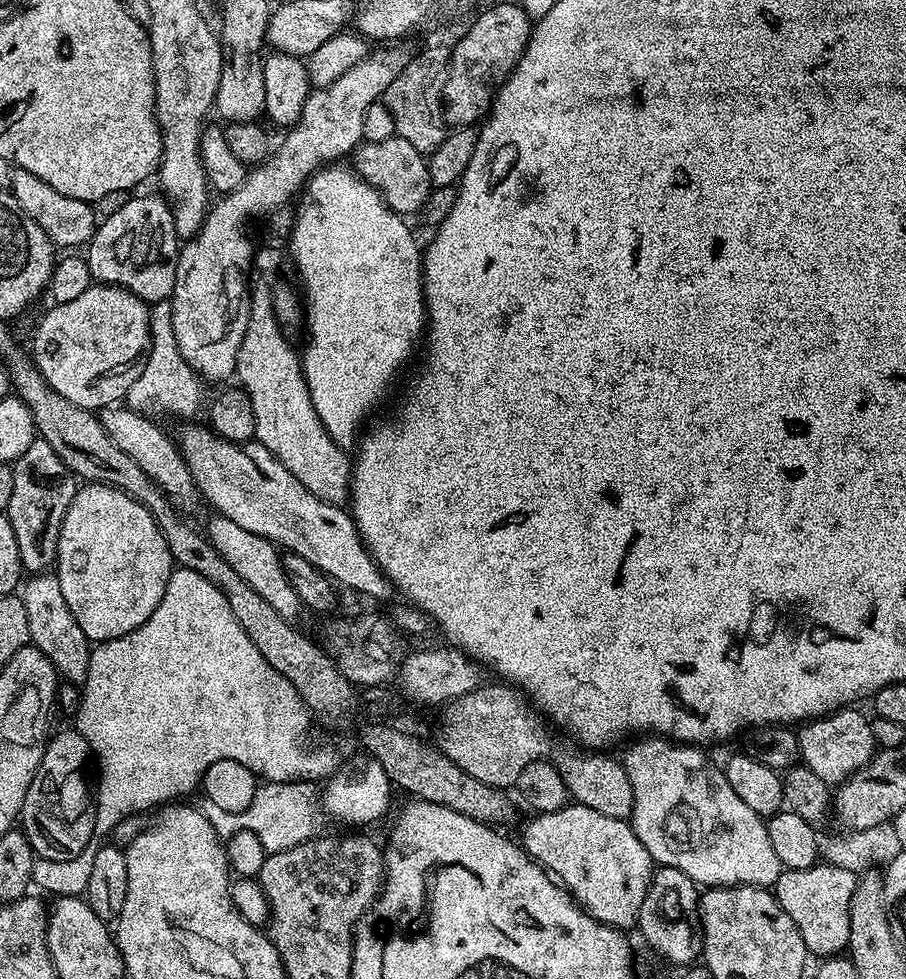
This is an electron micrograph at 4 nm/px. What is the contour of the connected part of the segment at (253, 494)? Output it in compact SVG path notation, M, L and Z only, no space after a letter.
M192 424L182 429L178 435L178 447L194 478L197 493L203 499L205 496L219 515L230 518L230 522L238 522L238 526L242 526L242 530L250 530L250 534L265 536L281 549L306 558L306 562L318 566L318 570L325 572L341 589L349 588L376 600L393 595L392 585L385 578L384 571L376 565L376 559L369 554L347 507L331 504L310 494L310 490L306 490L306 486L302 486L302 482L298 482L298 478L294 478L294 474L290 474L290 470L286 470L286 466L282 466L282 462L278 462L278 458L274 458L274 454L270 454L270 450L259 442L227 440L212 431L211 427L203 427Z

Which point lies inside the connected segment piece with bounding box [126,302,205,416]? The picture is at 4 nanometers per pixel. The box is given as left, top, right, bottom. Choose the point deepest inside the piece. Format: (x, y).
(169, 385)

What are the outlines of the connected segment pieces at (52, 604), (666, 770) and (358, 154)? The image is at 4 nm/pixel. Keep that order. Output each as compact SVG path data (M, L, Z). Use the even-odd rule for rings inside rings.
M32 574L23 581L22 599L26 606L26 622L28 623L29 641L50 658L57 673L64 676L69 685L83 685L86 670L90 666L92 648L86 634L82 634L82 626L74 622L74 614L70 614L70 606L66 606L66 598L62 598L62 586L58 586L58 578L54 574Z
M644 734L639 738L633 739L628 749L622 755L622 763L624 769L628 772L628 777L632 783L632 789L635 792L634 806L632 807L632 815L630 823L634 834L638 834L638 842L642 842L642 846L646 846L646 850L652 855L653 861L661 868L673 868L674 870L682 870L682 874L686 874L695 882L697 886L703 886L705 889L710 888L737 888L740 884L752 884L755 888L771 889L778 882L782 871L778 862L778 854L774 854L774 846L770 842L770 834L765 817L759 816L738 798L737 791L730 786L727 781L725 769L719 764L711 764L703 747L695 744L686 744L669 740L663 736L655 734Z
M389 134L385 140L370 140L357 147L354 153L354 170L370 187L379 192L380 199L393 212L399 212L405 218L411 217L411 212L419 213L433 189L432 181L428 178L425 153L414 150L414 146L406 142L406 138L395 134Z

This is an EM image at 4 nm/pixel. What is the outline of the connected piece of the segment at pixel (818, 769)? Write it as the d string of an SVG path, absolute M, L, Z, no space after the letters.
M856 706L839 708L821 716L819 720L809 720L799 729L800 758L803 767L814 770L818 778L829 786L839 786L848 780L862 766L866 766L876 755L876 739L872 720L860 713Z

